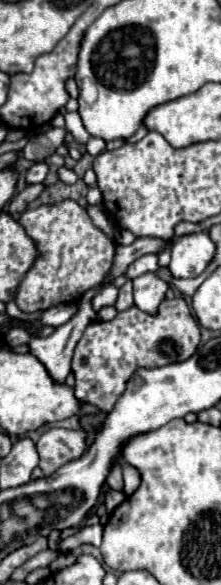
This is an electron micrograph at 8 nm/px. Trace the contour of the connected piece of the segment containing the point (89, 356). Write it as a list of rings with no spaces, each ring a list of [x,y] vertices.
[[[181,296],[163,300],[157,308],[157,314],[147,314],[137,306],[131,306],[109,322],[95,320],[85,328],[81,340],[75,346],[71,364],[75,374],[75,398],[81,404],[99,408],[101,412],[111,412],[135,370],[187,360],[197,350],[199,340],[199,324]]]

